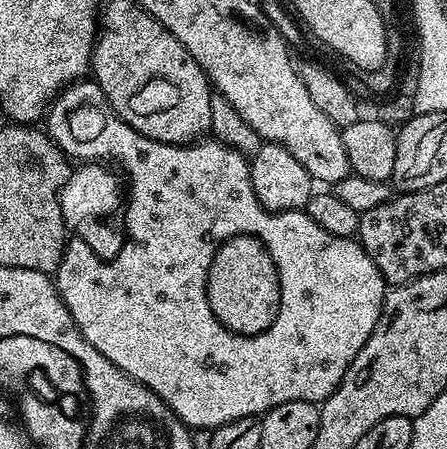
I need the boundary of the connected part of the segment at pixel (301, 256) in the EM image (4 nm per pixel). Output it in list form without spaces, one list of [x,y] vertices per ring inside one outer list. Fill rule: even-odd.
[[[82,78],[77,83],[64,88],[62,92],[58,92],[57,99],[49,105],[47,113],[48,134],[60,146],[66,157],[77,162],[111,162],[109,160],[114,160],[115,163],[121,164],[126,178],[129,179],[130,196],[128,192],[127,203],[123,208],[123,211],[125,210],[123,232],[127,239],[124,241],[122,249],[119,250],[118,256],[108,262],[101,260],[92,252],[91,246],[87,246],[87,242],[73,238],[66,243],[65,253],[55,273],[57,292],[67,306],[75,326],[79,326],[83,338],[87,338],[87,342],[91,342],[91,346],[95,346],[95,350],[99,350],[99,354],[103,354],[103,358],[107,358],[107,362],[119,366],[119,370],[123,370],[131,378],[135,378],[140,384],[150,388],[190,430],[221,428],[227,422],[235,422],[244,416],[260,418],[283,402],[295,402],[296,400],[324,402],[339,386],[339,382],[343,378],[347,366],[351,366],[355,354],[359,354],[359,350],[363,350],[363,342],[367,342],[367,338],[371,338],[371,330],[375,330],[375,322],[379,322],[379,314],[383,310],[387,285],[385,279],[379,274],[375,262],[371,262],[367,250],[356,239],[327,234],[327,230],[323,230],[323,226],[311,222],[311,218],[304,210],[268,212],[259,202],[259,198],[251,186],[249,160],[241,152],[227,147],[216,138],[202,138],[191,144],[155,142],[143,134],[139,134],[139,130],[127,126],[127,122],[123,122],[98,99],[100,96],[101,87],[92,79]],[[237,235],[257,236],[265,244],[266,250],[269,251],[277,267],[281,284],[281,305],[278,317],[266,332],[259,333],[257,336],[241,336],[239,333],[225,329],[208,306],[207,278],[213,254],[225,240],[235,238]]]

